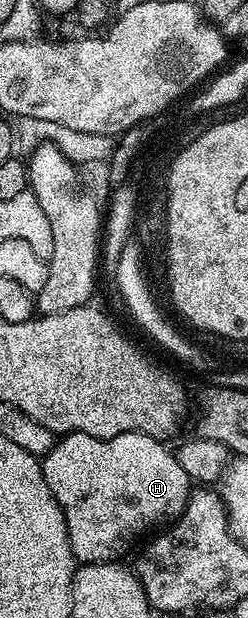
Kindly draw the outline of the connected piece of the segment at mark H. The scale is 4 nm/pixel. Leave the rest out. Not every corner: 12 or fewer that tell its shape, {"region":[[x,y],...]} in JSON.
{"region":[[71,433],[42,457],[78,563],[170,525],[193,481],[160,439]]}

